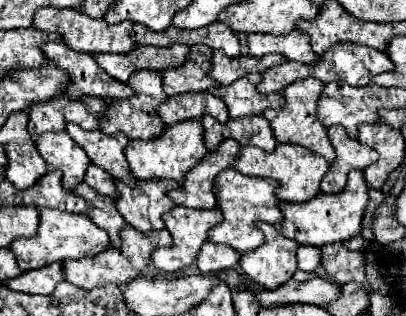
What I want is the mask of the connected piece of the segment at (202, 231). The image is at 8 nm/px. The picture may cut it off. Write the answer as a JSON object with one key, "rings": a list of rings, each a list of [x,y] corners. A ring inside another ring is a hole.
{"rings":[[[174,206],[170,212],[164,214],[164,224],[166,230],[172,236],[172,246],[168,248],[156,248],[150,254],[150,260],[154,264],[154,268],[158,268],[160,272],[182,272],[188,266],[192,266],[196,262],[198,250],[200,246],[206,242],[208,238],[208,228],[212,228],[216,222],[220,222],[220,210],[218,208],[210,208],[210,210],[198,210],[198,208],[186,208],[186,206]]]}

